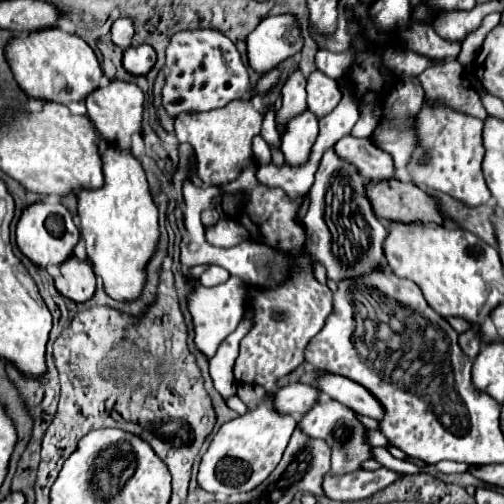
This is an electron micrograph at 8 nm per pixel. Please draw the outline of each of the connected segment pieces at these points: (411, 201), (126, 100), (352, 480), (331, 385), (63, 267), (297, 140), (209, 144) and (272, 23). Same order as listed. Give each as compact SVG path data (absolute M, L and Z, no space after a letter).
M397 179L369 183L367 195L373 211L383 219L401 223L443 223L439 201L413 183L401 183Z
M109 81L105 87L93 91L93 95L85 97L87 115L97 127L99 135L105 139L113 139L119 147L131 147L131 135L141 133L141 117L143 117L143 93L135 83L125 81Z
M385 467L377 471L353 471L353 475L331 475L331 471L325 475L321 487L325 497L335 501L359 501L365 497L371 497L373 493L381 491L393 479L399 479L401 473L389 471Z
M321 373L313 385L319 389L319 393L325 393L327 397L337 399L345 407L351 407L353 411L361 415L367 415L373 419L379 419L383 415L383 407L379 405L379 401L373 395L369 395L369 391L363 385L347 377L333 375L333 373Z
M71 255L59 265L61 277L55 279L55 287L73 301L87 301L95 293L95 273L89 259L77 259Z
M309 109L287 121L281 137L281 151L289 163L305 163L313 139L317 137L317 121L319 119Z
M249 93L233 103L227 103L221 109L195 113L195 115L179 115L175 119L175 135L179 143L189 143L197 155L197 171L205 185L223 185L241 173L247 159L253 159L251 139L261 133L261 111L255 107Z
M293 15L267 17L257 31L247 37L247 55L253 71L267 73L283 59L293 57L303 47L303 35Z

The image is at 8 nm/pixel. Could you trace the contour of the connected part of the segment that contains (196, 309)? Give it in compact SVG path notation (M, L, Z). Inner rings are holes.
M236 276L230 278L217 287L203 287L203 285L195 285L195 289L191 289L187 293L187 309L191 313L191 321L193 321L193 331L195 331L195 345L197 349L211 359L217 351L217 347L221 345L221 341L231 335L235 331L235 327L239 325L243 311L245 311L245 291L247 285Z

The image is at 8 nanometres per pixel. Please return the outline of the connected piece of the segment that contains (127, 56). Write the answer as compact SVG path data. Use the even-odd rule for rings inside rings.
M149 45L129 47L123 53L123 67L133 75L145 75L155 63L155 51Z

